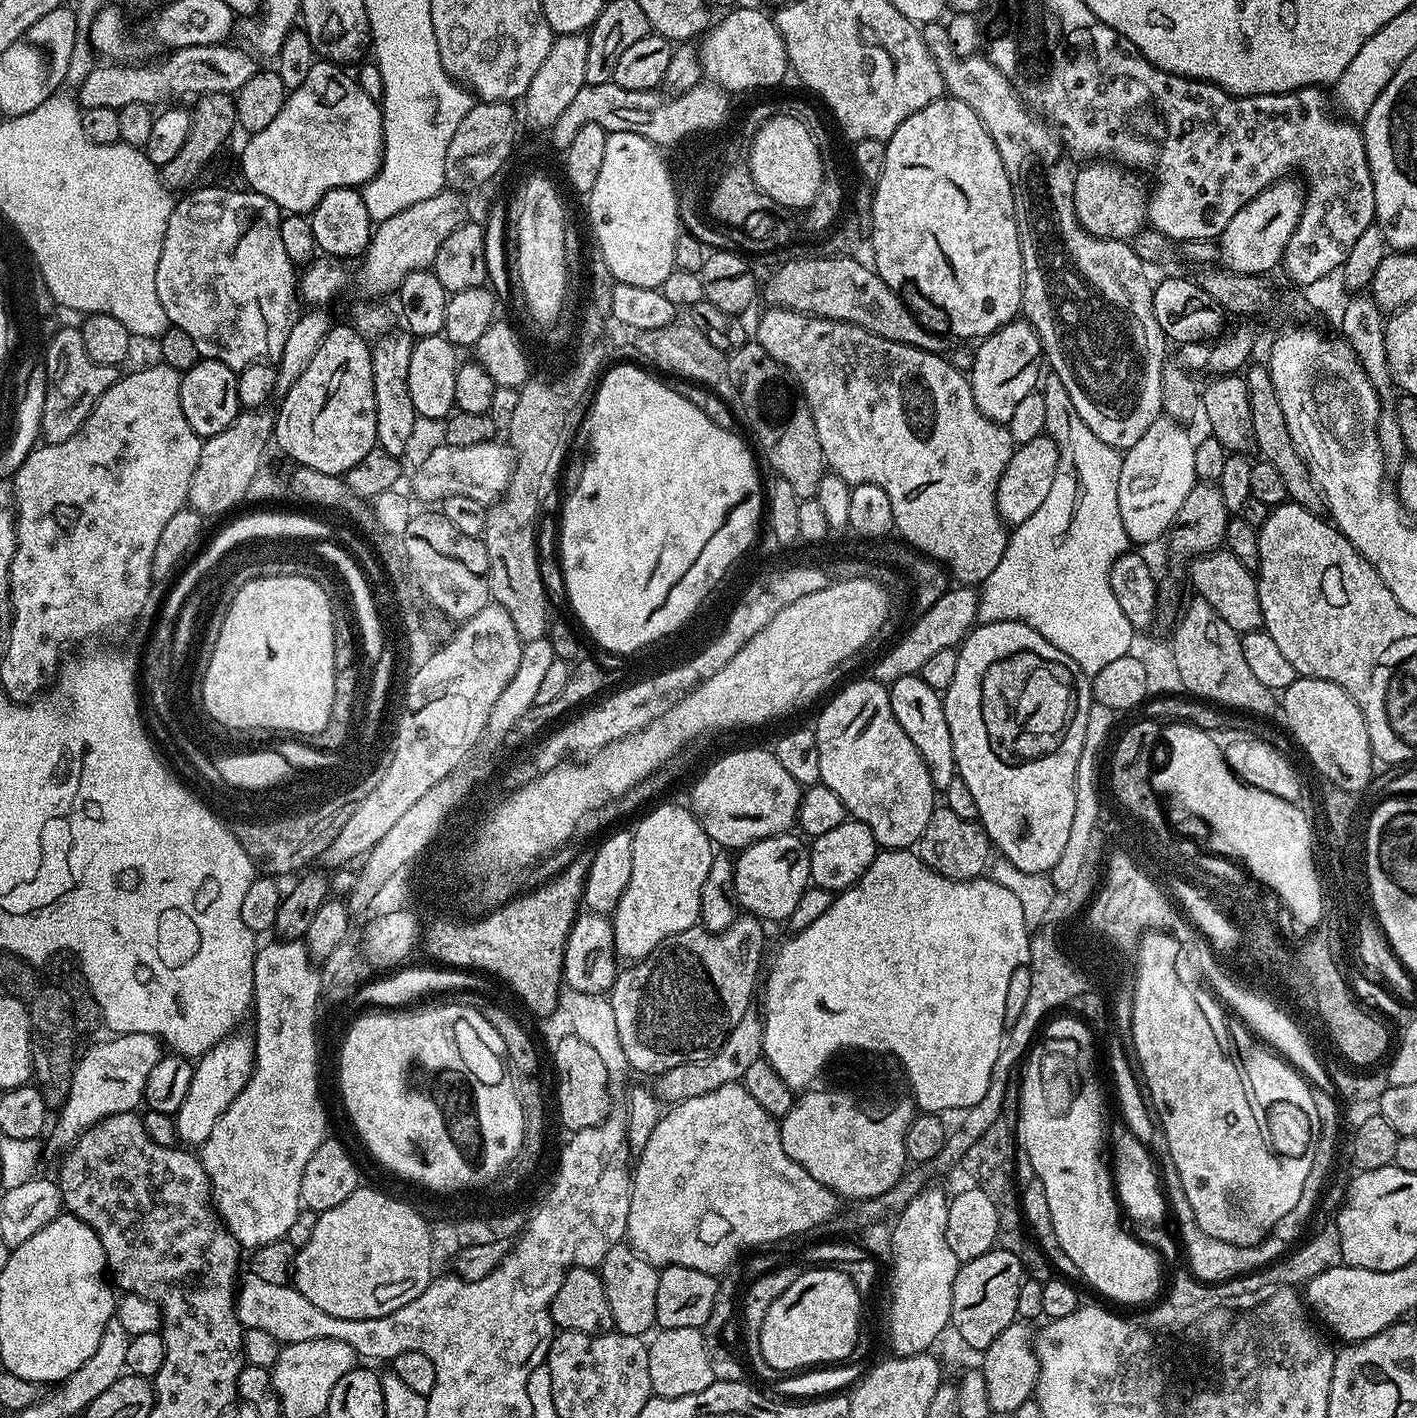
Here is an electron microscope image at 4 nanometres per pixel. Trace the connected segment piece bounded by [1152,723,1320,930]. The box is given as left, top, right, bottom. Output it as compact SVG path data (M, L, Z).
M1169 723L1162 732L1163 743L1168 743L1168 761L1164 769L1157 771L1152 777L1152 786L1161 797L1173 800L1180 808L1193 812L1204 824L1209 824L1216 831L1216 836L1229 848L1231 855L1247 871L1247 875L1265 884L1273 897L1278 896L1292 907L1302 924L1301 929L1312 930L1318 916L1318 893L1316 876L1312 876L1312 860L1308 860L1308 827L1302 825L1300 812L1286 810L1282 802L1276 801L1276 796L1264 796L1252 792L1252 788L1240 788L1236 784L1232 768L1223 754L1218 750L1213 733L1204 732L1189 724Z

